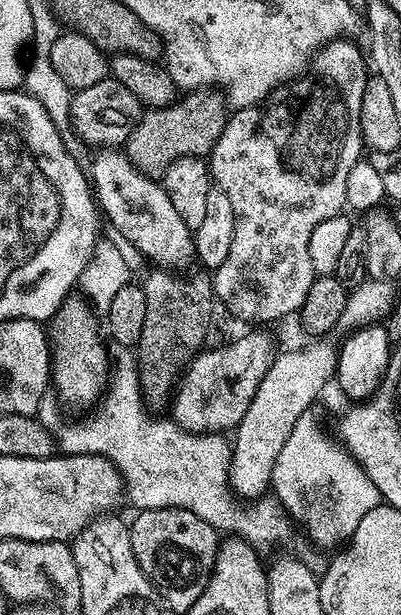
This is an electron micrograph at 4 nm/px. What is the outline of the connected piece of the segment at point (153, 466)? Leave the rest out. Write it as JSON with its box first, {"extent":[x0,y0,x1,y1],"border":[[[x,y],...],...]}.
{"extent":[35,353,290,545],"border":[[[128,353],[115,356],[114,363],[120,366],[120,379],[113,378],[106,394],[99,400],[97,411],[84,415],[81,419],[68,419],[64,416],[65,408],[55,394],[49,393],[42,397],[40,408],[35,418],[40,420],[47,431],[55,436],[57,446],[66,455],[105,455],[114,466],[120,470],[120,476],[126,484],[126,495],[132,498],[132,503],[140,511],[162,509],[163,507],[177,507],[192,511],[202,521],[209,523],[218,533],[235,533],[241,539],[247,539],[253,545],[260,543],[276,543],[288,535],[290,516],[279,502],[272,497],[263,497],[255,500],[251,505],[235,507],[233,494],[228,483],[228,465],[232,459],[232,447],[223,434],[215,435],[189,435],[173,425],[169,418],[152,419],[147,411],[145,400],[138,382],[138,371],[134,366],[134,359]]]}

